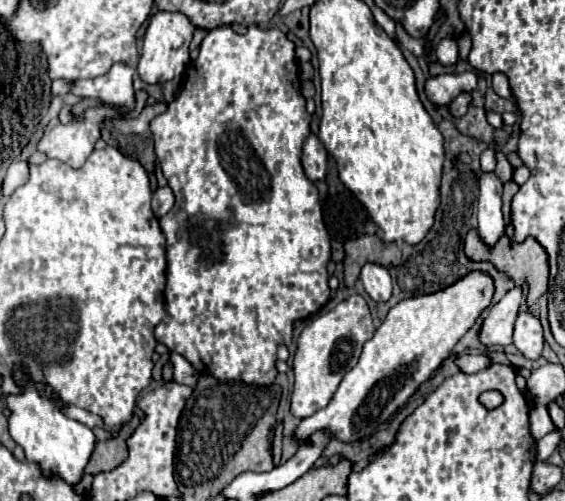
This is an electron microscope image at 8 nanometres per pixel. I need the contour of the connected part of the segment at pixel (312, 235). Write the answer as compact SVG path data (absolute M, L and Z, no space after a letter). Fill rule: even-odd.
M249 25L245 35L237 35L231 27L217 27L213 29L201 43L199 55L193 61L191 69L187 71L183 89L179 97L167 105L167 111L157 115L151 121L155 153L161 165L161 171L175 195L173 209L159 219L161 231L167 239L167 283L165 283L165 305L167 317L157 325L155 339L167 345L171 351L183 355L199 373L213 375L221 381L245 381L253 385L271 385L277 377L275 361L277 361L277 347L281 343L289 345L293 337L293 321L305 319L317 313L325 301L329 299L331 291L327 285L327 261L331 257L329 235L323 225L321 205L317 187L313 181L305 177L301 167L301 147L309 135L311 115L305 111L305 97L299 89L299 71L295 59L295 43L287 39L287 35L273 27L261 29L257 25Z

